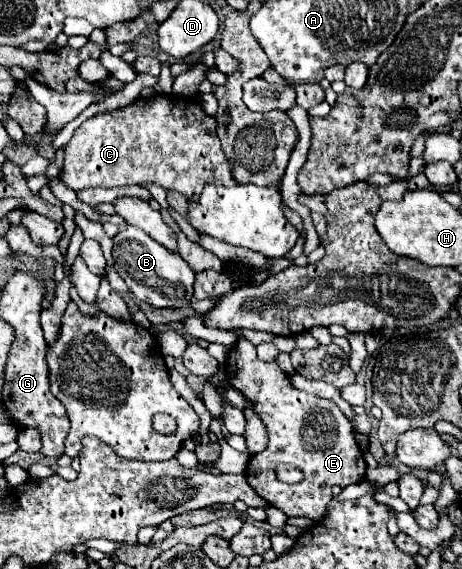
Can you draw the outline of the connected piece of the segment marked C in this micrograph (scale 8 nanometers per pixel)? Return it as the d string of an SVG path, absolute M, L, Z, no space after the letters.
M155 94L129 106L97 114L85 120L65 146L61 180L67 188L113 188L153 182L165 190L177 190L189 200L199 200L207 184L237 186L229 160L215 132L217 122L205 114L197 98Z

